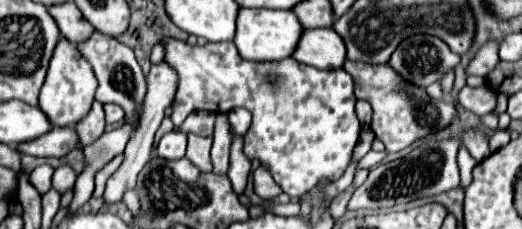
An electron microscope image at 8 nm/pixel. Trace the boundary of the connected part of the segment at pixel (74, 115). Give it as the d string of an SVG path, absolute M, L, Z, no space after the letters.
M60 37L52 53L50 65L48 65L46 81L40 91L40 109L46 113L50 123L54 123L56 127L76 125L90 111L90 105L94 101L94 91L96 91L96 77L94 77L92 67L80 55L74 43Z

